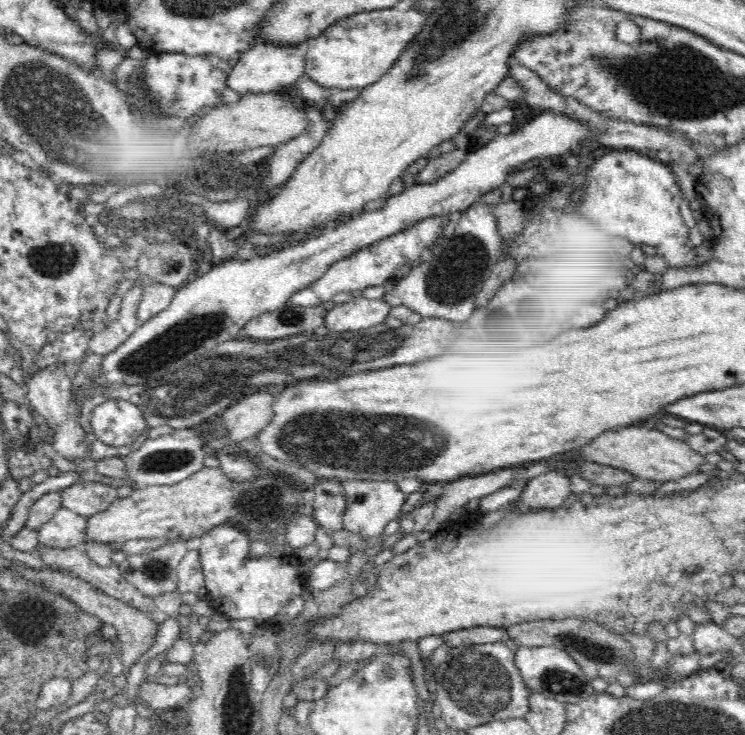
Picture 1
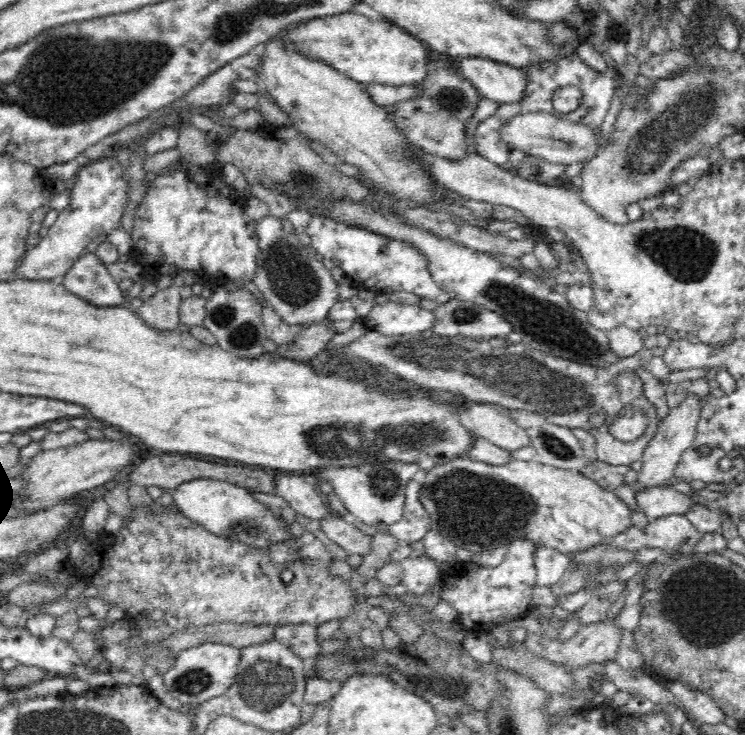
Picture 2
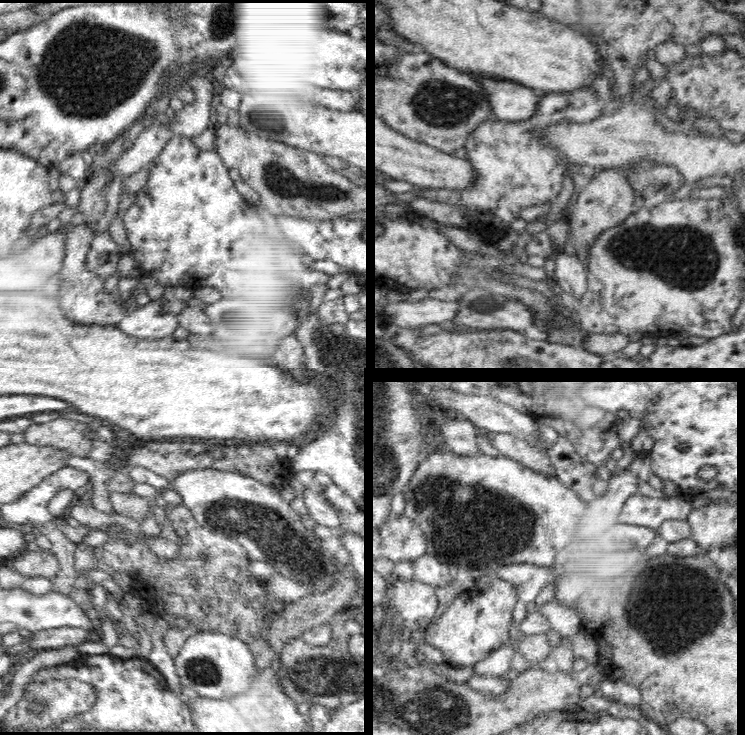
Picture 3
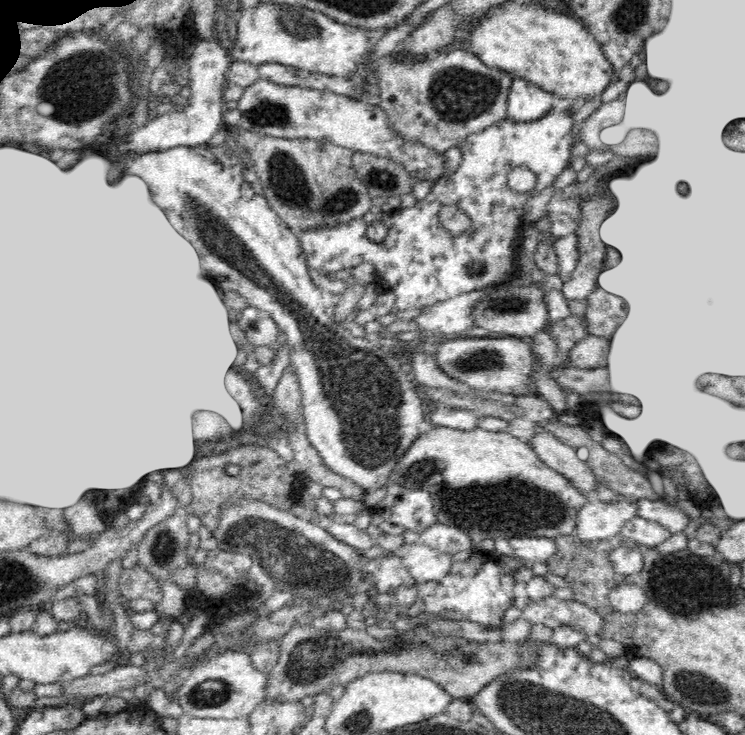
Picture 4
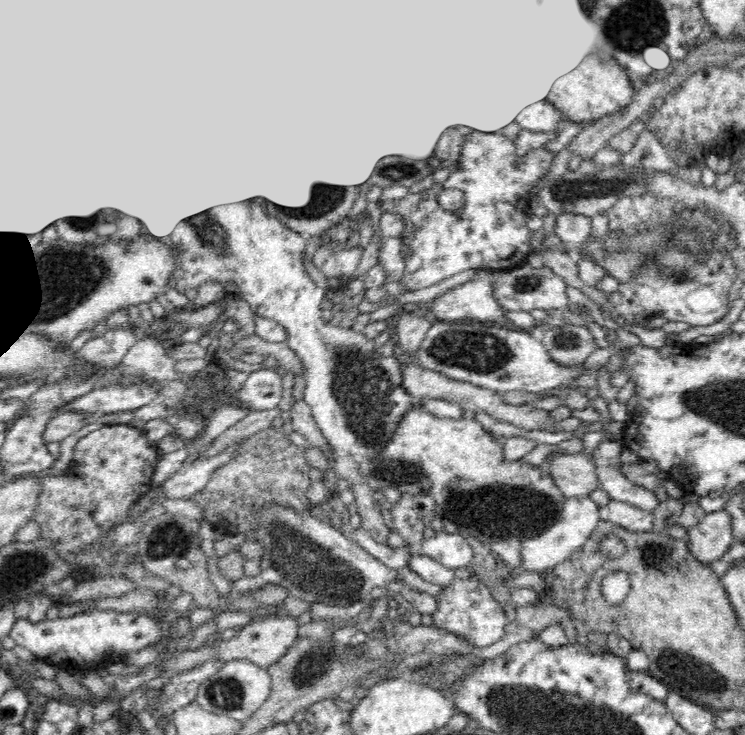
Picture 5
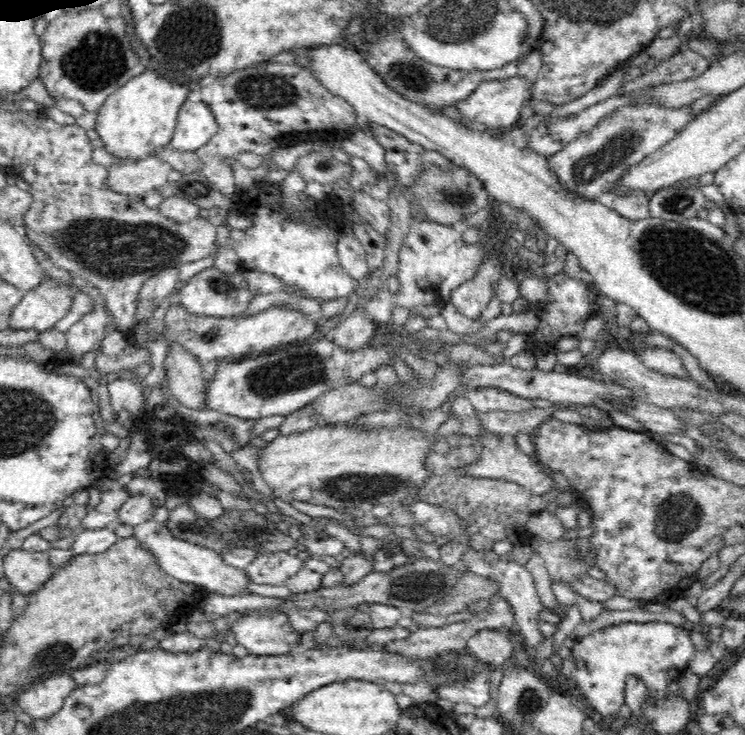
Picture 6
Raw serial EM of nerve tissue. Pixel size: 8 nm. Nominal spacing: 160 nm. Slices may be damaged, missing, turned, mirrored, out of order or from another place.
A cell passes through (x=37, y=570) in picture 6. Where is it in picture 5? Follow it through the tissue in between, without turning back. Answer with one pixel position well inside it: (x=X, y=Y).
(x=708, y=542)

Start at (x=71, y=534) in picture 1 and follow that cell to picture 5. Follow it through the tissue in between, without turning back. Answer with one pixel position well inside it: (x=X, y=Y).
(x=623, y=514)

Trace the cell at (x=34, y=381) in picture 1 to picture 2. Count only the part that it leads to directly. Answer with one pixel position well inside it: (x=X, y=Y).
(x=678, y=432)

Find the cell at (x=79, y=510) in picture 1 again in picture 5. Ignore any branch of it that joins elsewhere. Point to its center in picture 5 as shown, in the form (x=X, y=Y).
(x=607, y=455)

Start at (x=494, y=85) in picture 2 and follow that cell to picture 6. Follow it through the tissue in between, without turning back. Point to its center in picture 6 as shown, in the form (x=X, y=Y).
(x=196, y=124)

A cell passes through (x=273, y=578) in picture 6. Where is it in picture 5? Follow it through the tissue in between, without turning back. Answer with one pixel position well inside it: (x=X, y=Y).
(x=452, y=550)

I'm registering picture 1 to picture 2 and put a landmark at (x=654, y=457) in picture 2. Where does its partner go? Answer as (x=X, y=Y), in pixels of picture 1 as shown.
(x=90, y=457)

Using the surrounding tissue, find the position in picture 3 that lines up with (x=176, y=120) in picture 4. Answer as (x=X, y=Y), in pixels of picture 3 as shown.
(x=174, y=115)

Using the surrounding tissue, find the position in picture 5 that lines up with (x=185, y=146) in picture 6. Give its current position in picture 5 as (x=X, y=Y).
(x=555, y=140)

